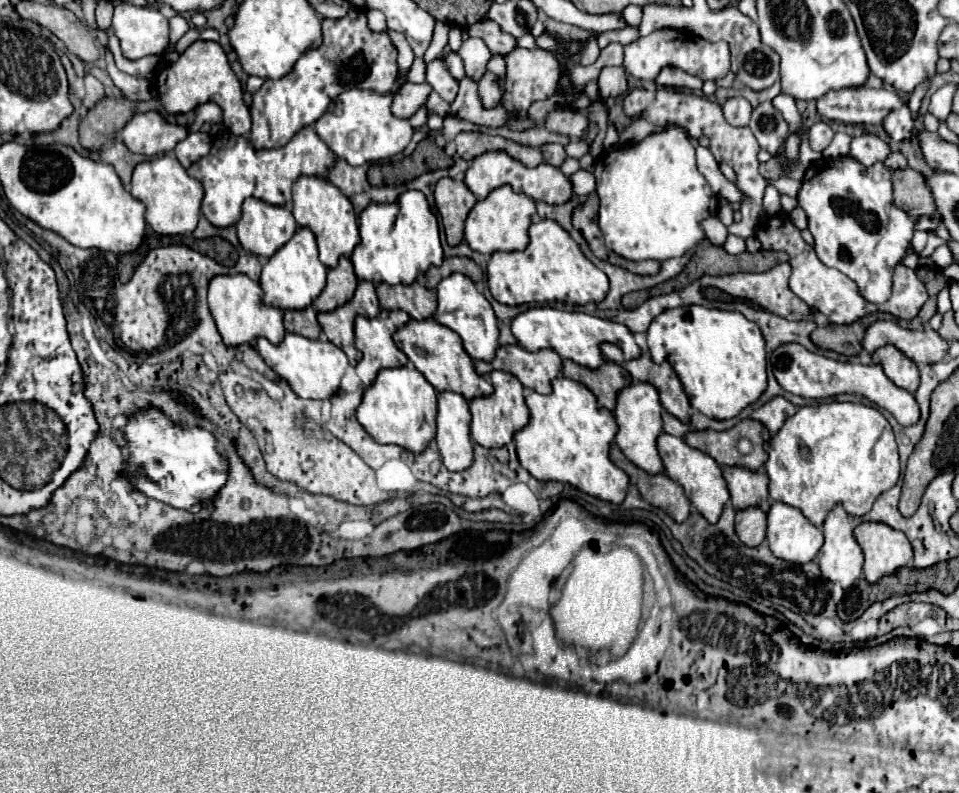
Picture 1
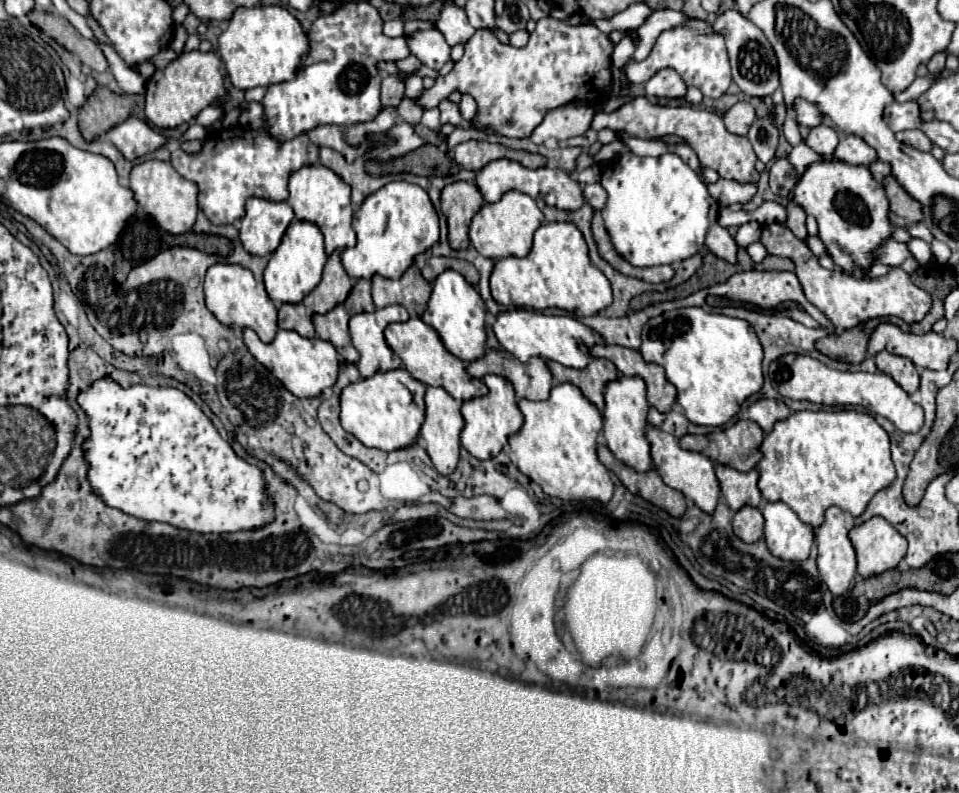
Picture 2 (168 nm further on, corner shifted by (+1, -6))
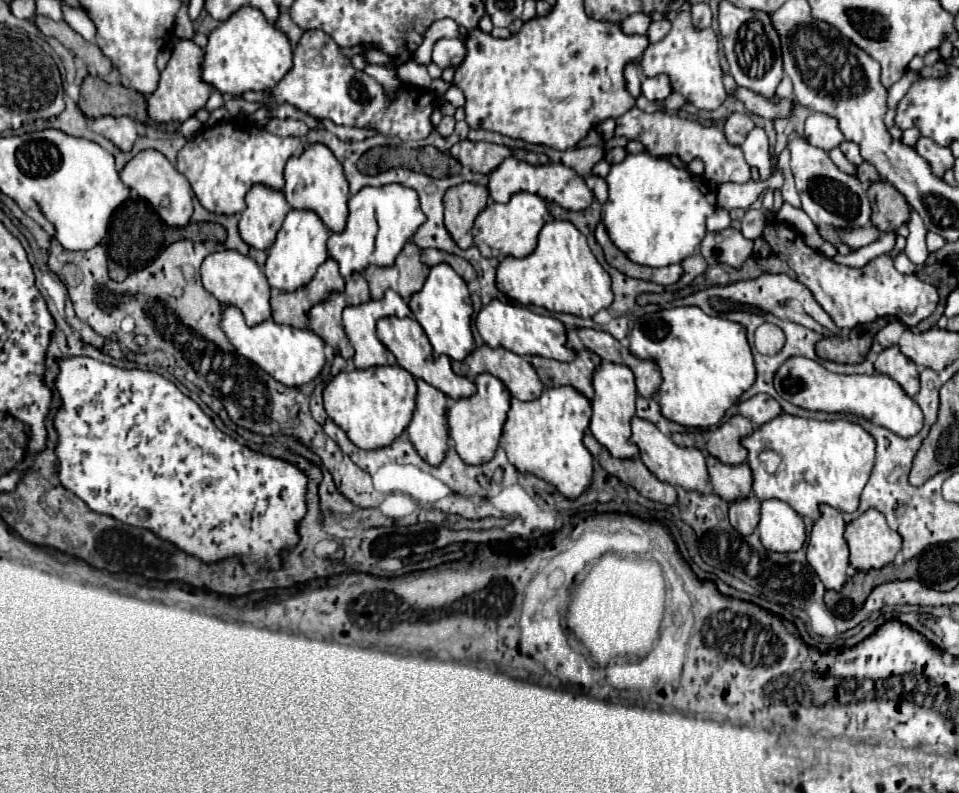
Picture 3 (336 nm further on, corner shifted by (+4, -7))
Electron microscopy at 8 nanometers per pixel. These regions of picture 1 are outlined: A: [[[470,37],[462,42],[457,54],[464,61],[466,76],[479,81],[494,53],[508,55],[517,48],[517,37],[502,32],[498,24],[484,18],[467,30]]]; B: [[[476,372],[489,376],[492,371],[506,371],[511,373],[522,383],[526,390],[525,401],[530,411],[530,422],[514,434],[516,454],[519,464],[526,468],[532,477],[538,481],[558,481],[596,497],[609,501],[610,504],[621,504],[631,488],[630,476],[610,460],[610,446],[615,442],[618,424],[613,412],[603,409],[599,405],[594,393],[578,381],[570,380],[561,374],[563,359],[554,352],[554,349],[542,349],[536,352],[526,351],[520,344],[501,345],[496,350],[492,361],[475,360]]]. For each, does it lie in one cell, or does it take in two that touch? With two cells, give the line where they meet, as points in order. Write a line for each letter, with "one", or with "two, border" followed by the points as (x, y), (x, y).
A: two, border (470, 37), (478, 37), (493, 53)
B: two, border (561, 374), (550, 383), (550, 392), (541, 393), (531, 389), (526, 392)

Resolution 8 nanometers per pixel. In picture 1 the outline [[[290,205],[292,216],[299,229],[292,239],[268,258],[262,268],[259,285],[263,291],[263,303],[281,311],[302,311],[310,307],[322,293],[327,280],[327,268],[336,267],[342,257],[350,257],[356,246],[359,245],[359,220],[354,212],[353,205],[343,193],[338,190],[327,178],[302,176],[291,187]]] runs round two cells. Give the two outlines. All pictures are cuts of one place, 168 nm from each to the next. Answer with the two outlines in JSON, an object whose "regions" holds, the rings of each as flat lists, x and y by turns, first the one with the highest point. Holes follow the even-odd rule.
{"regions":[[[302,176,291,187,292,216,299,228,312,231,319,250,321,263,336,267,342,257,350,257,359,245,359,220,353,205,327,178]],[[299,228,292,239,268,258,262,268,259,285,263,291,263,303,281,311,302,311,310,307,322,293,327,280,327,267,319,258,319,250,310,229]]]}

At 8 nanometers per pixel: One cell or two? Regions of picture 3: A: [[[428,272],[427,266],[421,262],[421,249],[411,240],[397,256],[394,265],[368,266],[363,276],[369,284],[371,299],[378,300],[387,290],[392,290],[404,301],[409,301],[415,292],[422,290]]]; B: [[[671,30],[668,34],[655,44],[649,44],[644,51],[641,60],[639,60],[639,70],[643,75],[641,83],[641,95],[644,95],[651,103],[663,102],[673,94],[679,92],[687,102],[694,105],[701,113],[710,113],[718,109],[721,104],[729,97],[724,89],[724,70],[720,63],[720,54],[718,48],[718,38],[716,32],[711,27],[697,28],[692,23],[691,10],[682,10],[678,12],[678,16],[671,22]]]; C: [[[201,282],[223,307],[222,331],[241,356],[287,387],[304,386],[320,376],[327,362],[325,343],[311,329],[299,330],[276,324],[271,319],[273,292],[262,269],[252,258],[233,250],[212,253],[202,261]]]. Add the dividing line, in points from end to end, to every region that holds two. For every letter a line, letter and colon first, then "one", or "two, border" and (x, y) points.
A: one
B: two, border (643, 77), (664, 73), (669, 78), (673, 91)
C: two, border (223, 307), (232, 304), (241, 312), (247, 324), (257, 324), (270, 319)

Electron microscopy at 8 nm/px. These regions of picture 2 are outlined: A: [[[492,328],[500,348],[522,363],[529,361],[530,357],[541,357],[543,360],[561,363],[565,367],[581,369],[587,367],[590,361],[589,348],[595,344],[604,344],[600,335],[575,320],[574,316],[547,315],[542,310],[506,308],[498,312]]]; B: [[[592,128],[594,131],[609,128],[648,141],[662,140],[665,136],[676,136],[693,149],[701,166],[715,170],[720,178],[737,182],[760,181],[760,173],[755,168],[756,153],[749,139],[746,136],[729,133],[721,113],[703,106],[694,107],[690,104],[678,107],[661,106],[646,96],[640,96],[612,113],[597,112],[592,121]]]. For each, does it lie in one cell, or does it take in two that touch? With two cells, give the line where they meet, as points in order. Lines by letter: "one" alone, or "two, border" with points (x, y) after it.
A: one
B: one

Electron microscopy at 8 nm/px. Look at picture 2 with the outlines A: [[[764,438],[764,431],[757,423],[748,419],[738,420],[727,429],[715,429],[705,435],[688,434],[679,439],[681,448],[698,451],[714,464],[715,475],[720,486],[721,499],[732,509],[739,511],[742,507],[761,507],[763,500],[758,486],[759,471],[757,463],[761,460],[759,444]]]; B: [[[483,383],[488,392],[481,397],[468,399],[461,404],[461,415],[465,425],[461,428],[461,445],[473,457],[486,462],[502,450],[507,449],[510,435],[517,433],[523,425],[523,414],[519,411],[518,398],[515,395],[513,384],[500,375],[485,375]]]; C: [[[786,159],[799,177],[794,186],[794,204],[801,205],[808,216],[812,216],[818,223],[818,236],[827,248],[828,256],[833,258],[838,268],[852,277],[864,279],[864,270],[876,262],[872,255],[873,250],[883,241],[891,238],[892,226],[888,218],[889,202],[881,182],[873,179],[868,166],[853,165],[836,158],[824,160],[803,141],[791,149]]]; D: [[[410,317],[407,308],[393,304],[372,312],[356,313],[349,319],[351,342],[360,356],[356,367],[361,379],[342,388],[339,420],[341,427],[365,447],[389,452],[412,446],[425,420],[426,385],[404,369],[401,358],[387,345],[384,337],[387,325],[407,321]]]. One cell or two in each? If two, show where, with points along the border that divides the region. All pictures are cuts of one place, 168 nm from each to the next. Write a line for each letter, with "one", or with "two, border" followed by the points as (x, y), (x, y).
A: two, border (714, 464), (726, 464), (742, 471), (755, 468)
B: one
C: two, border (823, 160), (811, 162), (798, 176)
D: two, border (402, 367), (384, 371), (378, 370), (371, 376), (361, 378)

